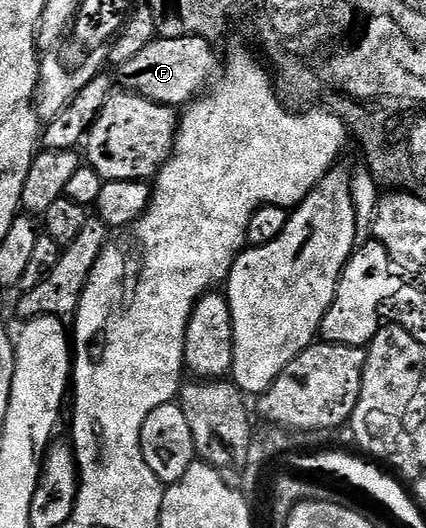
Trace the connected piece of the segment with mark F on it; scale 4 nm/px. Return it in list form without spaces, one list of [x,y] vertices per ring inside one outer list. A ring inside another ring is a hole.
[[[157,36],[134,60],[126,60],[126,64],[118,67],[118,82],[125,91],[135,92],[155,102],[161,102],[163,106],[183,108],[189,102],[201,97],[209,89],[210,83],[217,77],[216,54],[212,51],[213,43],[206,38],[161,38]]]

